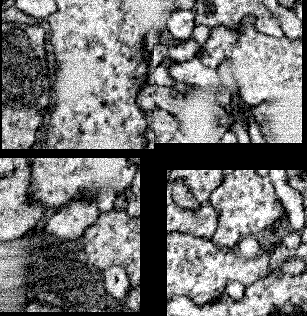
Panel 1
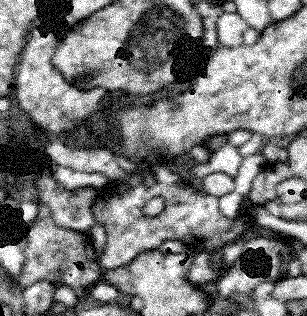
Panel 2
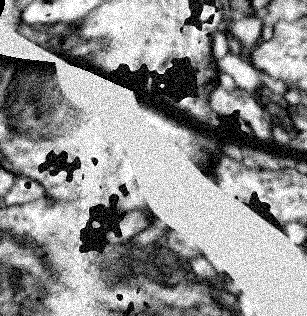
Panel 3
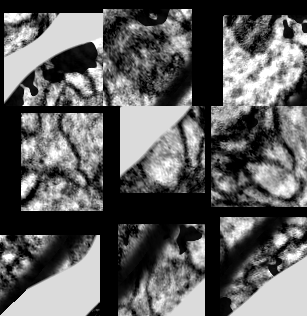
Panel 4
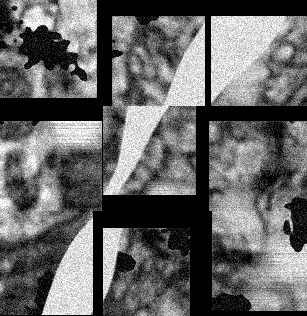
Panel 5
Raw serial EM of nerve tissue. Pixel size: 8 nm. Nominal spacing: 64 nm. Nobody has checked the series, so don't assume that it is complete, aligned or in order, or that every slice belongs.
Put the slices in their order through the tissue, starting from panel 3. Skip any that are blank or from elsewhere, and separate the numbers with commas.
3, 1, 4, 2, 5

